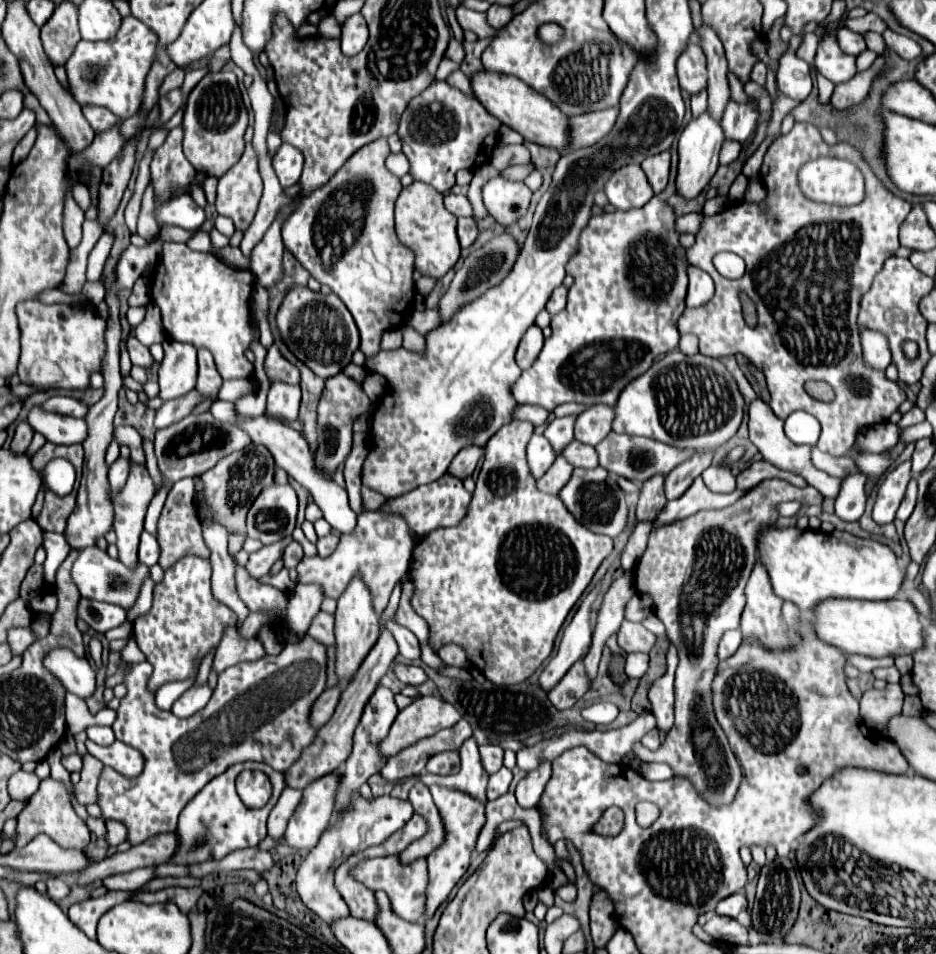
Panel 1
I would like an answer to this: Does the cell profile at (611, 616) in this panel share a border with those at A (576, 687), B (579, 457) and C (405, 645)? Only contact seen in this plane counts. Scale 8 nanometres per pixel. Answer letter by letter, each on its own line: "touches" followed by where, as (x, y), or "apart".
A: touches (584, 673)
B: apart
C: apart

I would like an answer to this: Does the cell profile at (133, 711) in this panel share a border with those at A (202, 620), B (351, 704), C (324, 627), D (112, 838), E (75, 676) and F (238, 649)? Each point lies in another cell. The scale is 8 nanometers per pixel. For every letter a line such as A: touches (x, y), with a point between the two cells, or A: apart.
A: touches (148, 677)
B: touches (303, 751)
C: touches (317, 640)
D: touches (123, 826)
E: apart
F: touches (241, 661)

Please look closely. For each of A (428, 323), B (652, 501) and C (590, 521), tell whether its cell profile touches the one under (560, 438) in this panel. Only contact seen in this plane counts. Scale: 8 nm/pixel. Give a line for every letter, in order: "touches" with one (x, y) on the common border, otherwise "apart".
A: apart
B: apart
C: apart

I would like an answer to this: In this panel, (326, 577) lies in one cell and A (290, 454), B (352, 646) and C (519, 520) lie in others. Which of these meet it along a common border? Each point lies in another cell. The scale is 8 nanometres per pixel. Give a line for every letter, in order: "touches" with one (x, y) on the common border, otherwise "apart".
A: touches (354, 530)
B: touches (367, 586)
C: touches (411, 555)

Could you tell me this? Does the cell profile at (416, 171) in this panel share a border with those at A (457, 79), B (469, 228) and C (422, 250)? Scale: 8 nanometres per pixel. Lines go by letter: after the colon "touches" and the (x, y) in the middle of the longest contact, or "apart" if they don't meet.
A: touches (460, 90)
B: apart
C: touches (429, 186)

